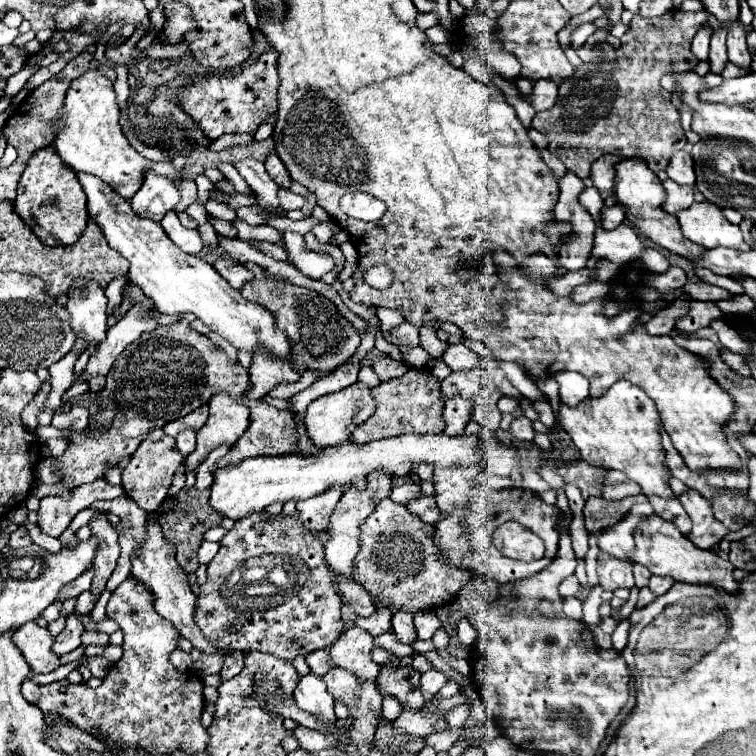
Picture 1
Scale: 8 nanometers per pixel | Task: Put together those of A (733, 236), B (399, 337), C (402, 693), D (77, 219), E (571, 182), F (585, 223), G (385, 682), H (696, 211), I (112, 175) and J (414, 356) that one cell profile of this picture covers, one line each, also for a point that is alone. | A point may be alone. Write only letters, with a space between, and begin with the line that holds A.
A H
B
C G
D
E F
I
J

